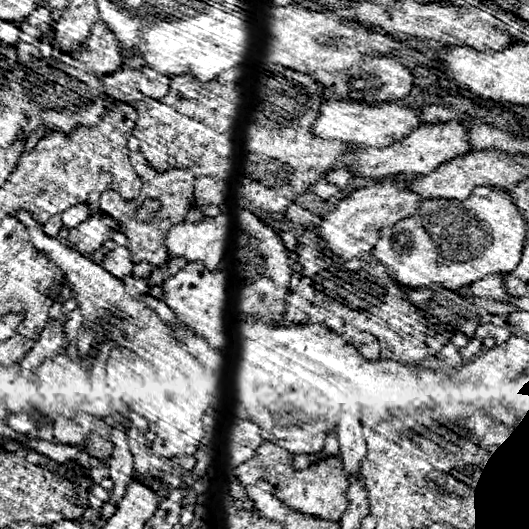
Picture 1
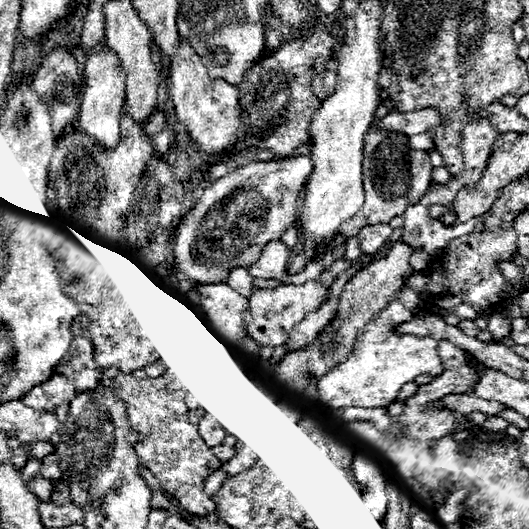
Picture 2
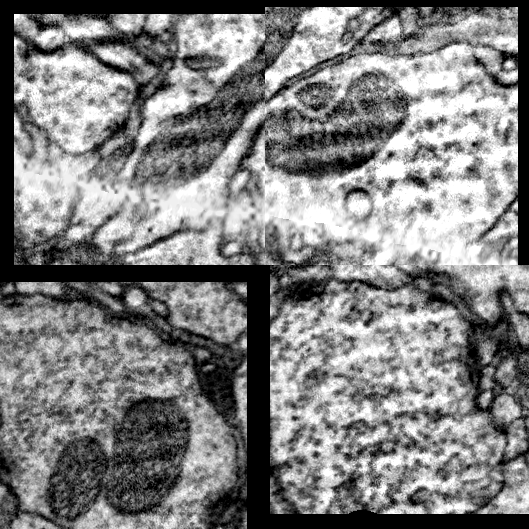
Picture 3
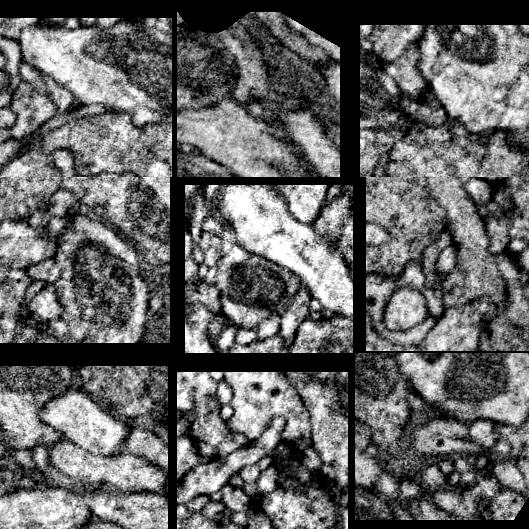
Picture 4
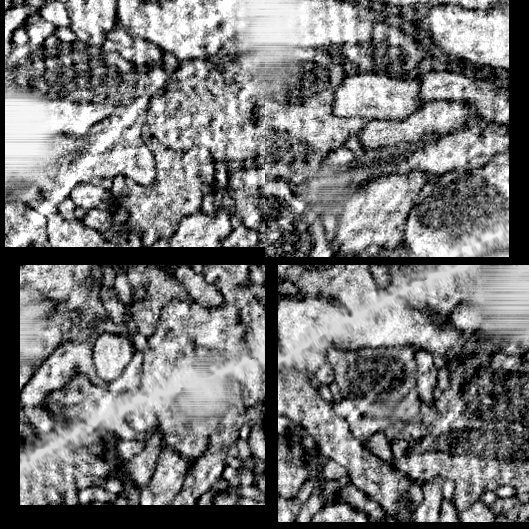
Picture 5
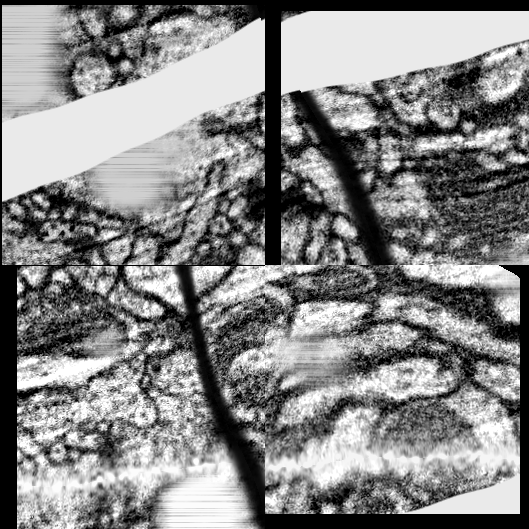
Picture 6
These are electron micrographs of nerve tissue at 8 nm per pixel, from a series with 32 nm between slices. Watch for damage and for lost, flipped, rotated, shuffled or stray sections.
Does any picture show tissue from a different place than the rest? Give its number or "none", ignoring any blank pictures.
3

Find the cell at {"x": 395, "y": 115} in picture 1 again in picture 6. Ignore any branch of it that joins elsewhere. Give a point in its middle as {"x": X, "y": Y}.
{"x": 311, "y": 318}

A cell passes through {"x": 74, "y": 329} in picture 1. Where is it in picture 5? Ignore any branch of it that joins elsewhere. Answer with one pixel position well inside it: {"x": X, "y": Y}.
{"x": 122, "y": 286}

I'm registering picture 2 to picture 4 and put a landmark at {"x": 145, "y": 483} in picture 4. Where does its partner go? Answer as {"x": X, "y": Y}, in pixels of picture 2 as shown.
{"x": 128, "y": 19}

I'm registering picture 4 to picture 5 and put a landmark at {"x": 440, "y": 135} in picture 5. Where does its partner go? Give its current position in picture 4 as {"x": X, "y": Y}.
{"x": 115, "y": 485}

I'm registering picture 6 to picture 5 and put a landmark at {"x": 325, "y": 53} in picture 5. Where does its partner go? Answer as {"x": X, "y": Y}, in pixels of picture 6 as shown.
{"x": 288, "y": 285}

